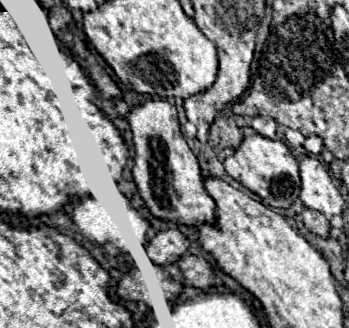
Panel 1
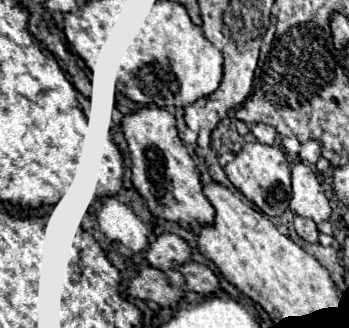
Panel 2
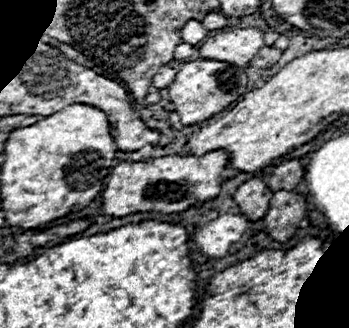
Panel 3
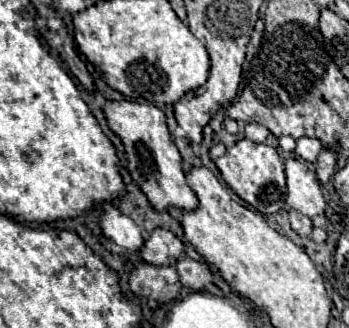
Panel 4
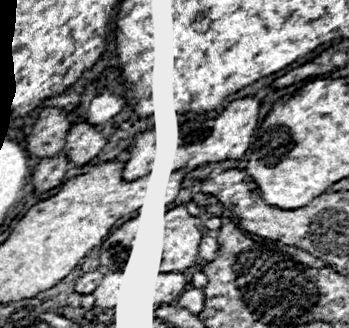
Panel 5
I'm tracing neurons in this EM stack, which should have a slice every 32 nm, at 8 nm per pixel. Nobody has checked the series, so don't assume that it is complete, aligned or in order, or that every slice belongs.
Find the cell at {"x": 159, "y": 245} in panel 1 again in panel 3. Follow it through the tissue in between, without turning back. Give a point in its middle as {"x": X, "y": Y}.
{"x": 254, "y": 197}

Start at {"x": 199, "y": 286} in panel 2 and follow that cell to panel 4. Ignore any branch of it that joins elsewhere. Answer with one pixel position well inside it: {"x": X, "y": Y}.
{"x": 196, "y": 277}

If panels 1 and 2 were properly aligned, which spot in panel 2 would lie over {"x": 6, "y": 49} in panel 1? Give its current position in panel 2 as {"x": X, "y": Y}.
{"x": 6, "y": 40}

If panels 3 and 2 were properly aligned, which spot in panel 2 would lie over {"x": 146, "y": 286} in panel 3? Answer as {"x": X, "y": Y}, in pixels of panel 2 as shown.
{"x": 38, "y": 164}

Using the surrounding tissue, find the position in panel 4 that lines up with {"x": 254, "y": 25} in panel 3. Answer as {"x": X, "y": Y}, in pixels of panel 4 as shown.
{"x": 329, "y": 206}

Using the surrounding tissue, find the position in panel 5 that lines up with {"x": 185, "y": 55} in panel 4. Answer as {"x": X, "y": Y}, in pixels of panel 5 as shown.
{"x": 295, "y": 186}

